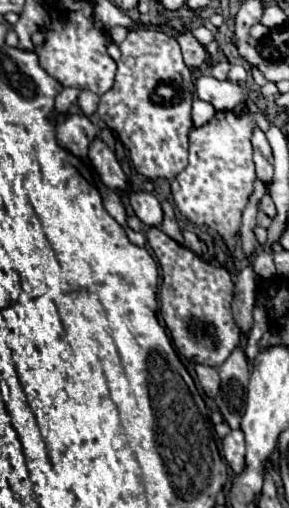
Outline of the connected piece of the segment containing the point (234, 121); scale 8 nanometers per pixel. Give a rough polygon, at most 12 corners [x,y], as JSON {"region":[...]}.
{"region":[[215,112],[171,182],[179,212],[237,246],[255,114]]}

